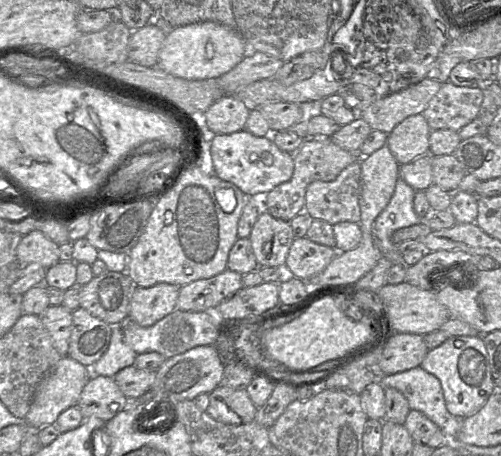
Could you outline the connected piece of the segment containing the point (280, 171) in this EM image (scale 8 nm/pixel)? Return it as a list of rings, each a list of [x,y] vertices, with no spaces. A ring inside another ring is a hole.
[[[241,130],[230,134],[218,134],[210,143],[210,168],[220,179],[237,186],[247,197],[259,203],[259,198],[266,196],[277,185],[287,182],[294,171],[293,155],[279,149],[272,140],[271,135],[258,137]]]

